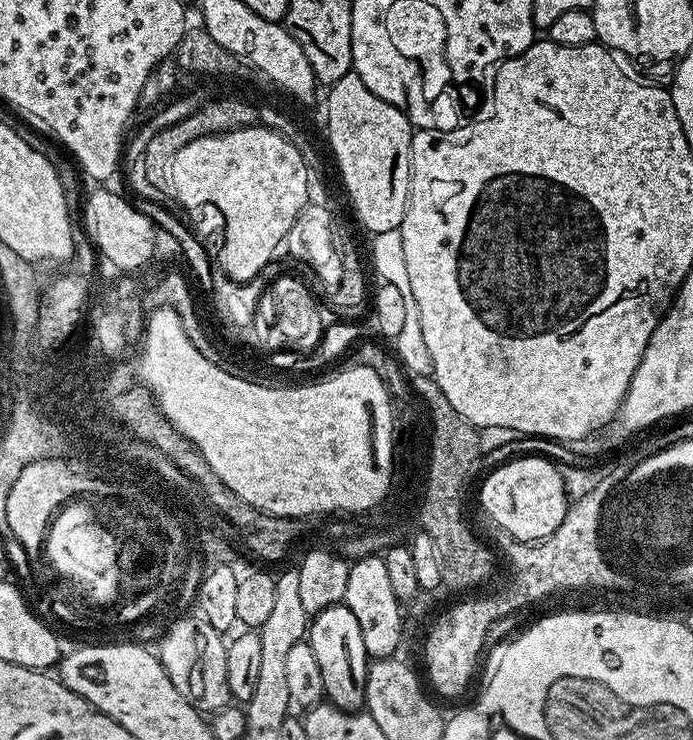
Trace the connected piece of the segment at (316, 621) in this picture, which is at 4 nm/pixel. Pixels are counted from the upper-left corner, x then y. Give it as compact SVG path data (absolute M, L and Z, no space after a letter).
M342 602L330 606L311 617L306 639L314 650L322 673L322 686L327 703L343 712L361 711L365 707L364 695L370 657L366 642L362 642L362 629L358 627L358 618L354 618L354 614L350 614L350 610Z

